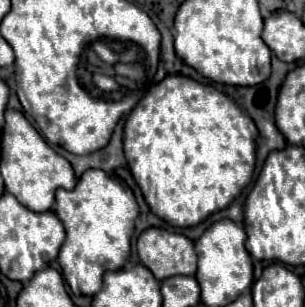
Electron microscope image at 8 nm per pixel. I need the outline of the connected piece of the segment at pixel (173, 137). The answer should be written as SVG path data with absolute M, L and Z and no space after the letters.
M166 76L162 82L158 82L142 100L140 104L132 110L132 114L128 116L124 124L124 155L128 160L128 166L130 166L130 172L134 180L138 182L142 194L144 194L144 200L148 202L150 210L160 216L162 220L166 220L170 226L176 226L176 228L190 228L190 226L196 226L200 224L202 220L206 220L212 212L216 210L224 210L252 180L252 172L254 172L254 164L256 164L256 144L254 144L254 138L258 136L258 130L252 122L250 116L246 116L236 104L234 100L230 100L226 94L222 94L220 90L216 90L214 86L210 84L200 84L192 78L186 78L186 76Z

